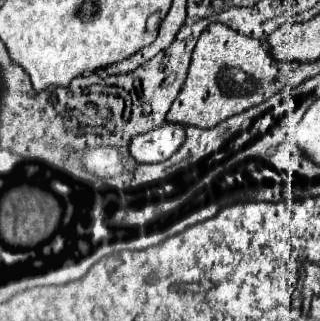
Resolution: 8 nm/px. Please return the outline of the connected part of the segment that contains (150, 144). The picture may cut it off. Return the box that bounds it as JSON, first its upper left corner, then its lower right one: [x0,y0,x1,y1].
[128,123,184,163]

